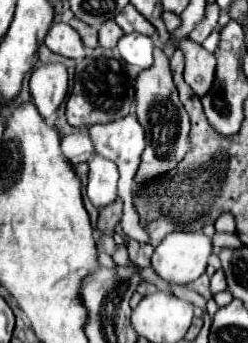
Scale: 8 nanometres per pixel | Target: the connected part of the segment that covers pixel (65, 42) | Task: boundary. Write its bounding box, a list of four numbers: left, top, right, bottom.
[45,24,85,58]

